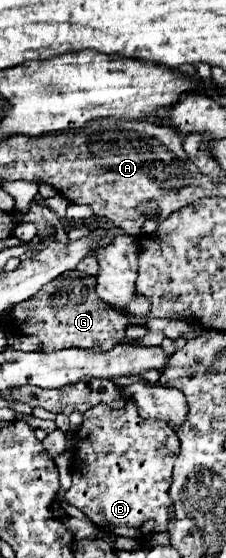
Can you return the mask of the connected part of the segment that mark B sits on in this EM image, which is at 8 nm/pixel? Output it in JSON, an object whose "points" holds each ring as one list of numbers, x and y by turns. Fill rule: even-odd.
{"points":[[98,404,84,412,84,422,76,432,80,440,80,454,74,458,72,472,72,488,66,492,66,502,78,510,82,510,94,526,112,534,144,540,152,532,166,532,170,522,170,484,172,484,172,466,180,450,178,436,170,426,158,420,138,418,136,406,124,406,120,410,112,410,106,404]]}

